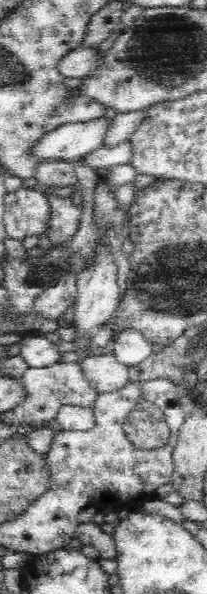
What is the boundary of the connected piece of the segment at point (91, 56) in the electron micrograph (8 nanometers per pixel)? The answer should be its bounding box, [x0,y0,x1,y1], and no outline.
[58,47,104,79]

